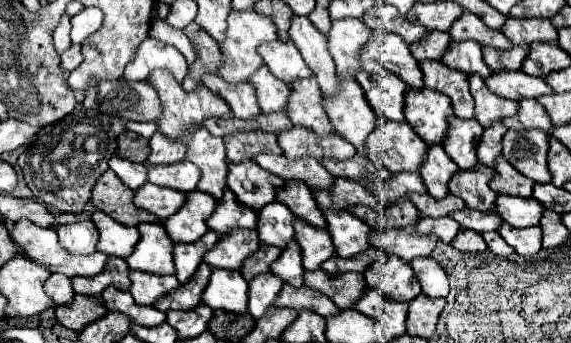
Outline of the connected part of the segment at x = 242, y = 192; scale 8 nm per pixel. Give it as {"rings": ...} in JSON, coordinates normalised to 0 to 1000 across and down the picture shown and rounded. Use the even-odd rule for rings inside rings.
{"rings":[[[427,466],[413,478],[399,472],[399,542],[424,595],[452,618],[483,583],[483,548],[497,542],[497,525],[459,496],[445,466]]]}

